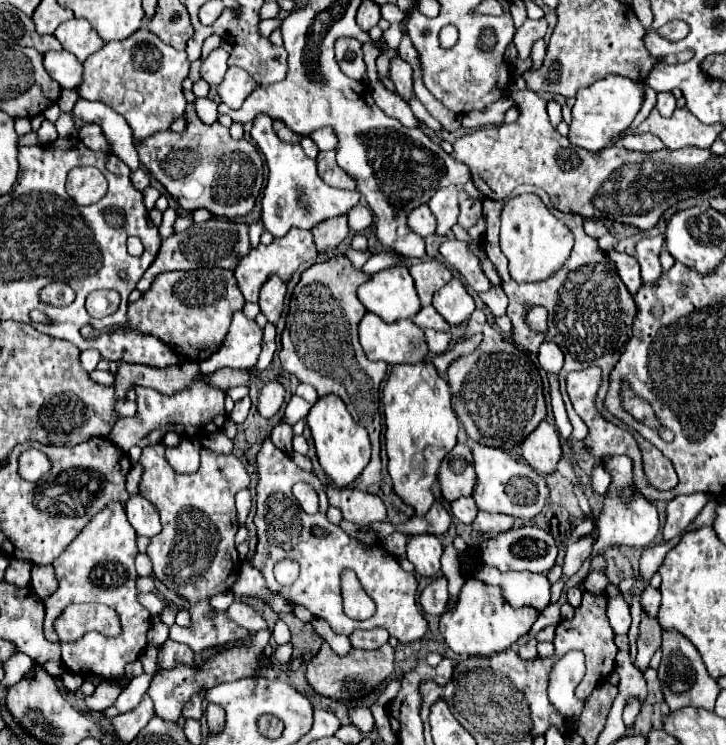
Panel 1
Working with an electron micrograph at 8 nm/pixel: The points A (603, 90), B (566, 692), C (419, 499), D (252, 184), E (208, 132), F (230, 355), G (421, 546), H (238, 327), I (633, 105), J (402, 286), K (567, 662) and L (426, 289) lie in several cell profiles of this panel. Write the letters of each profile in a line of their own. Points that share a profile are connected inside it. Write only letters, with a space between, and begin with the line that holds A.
A I
B K
C
D E
F H
G
J
L

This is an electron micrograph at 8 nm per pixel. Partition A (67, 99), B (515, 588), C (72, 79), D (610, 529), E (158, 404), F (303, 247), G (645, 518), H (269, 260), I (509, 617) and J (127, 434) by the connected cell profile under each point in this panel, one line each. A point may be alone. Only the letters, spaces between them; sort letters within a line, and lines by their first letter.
A
B
C
D G
E J
F H
I

